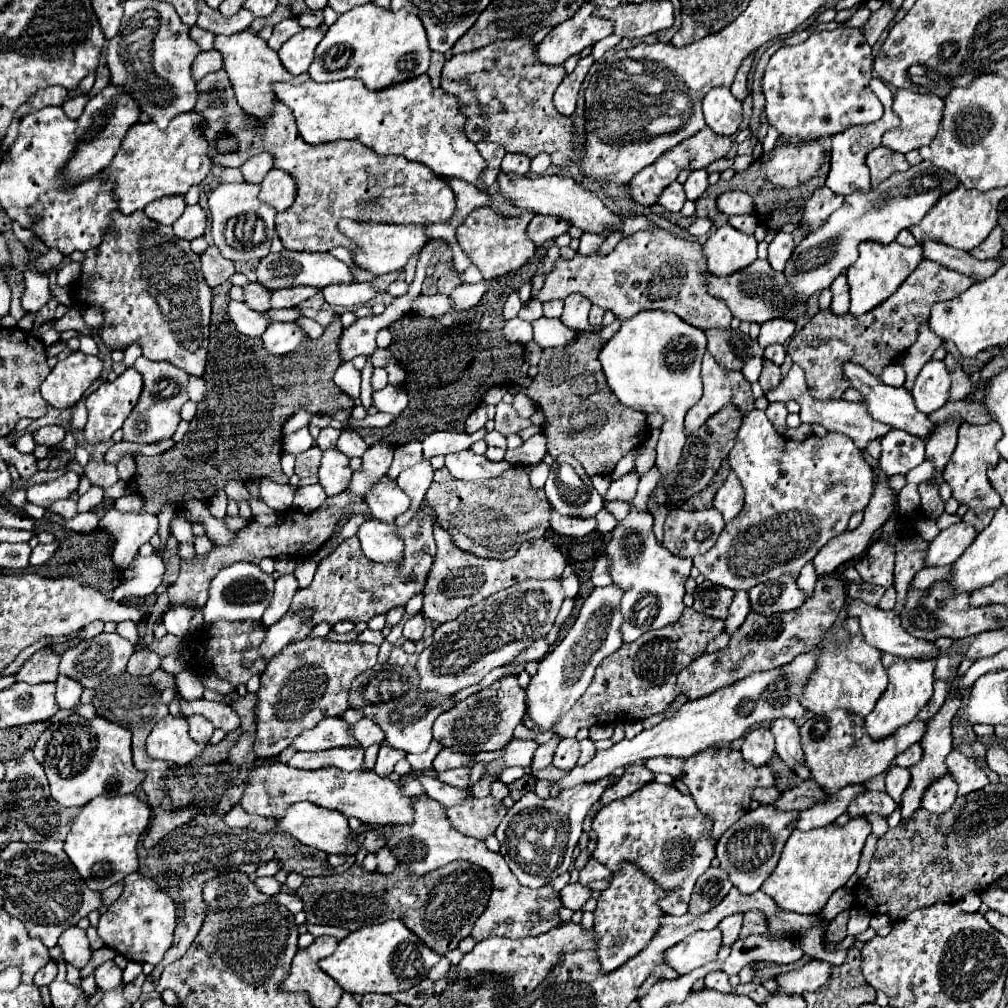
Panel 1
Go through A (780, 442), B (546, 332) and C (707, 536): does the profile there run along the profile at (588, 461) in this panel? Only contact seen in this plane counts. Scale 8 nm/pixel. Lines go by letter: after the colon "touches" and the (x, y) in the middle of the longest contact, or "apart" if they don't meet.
A: apart
B: touches (562, 345)
C: apart

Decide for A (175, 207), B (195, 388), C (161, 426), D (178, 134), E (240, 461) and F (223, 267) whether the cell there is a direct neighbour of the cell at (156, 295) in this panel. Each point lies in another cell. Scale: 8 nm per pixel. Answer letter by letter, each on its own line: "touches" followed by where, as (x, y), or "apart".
A: touches (155, 219)
B: touches (194, 375)
C: touches (165, 361)
D: touches (129, 213)
E: touches (208, 332)
F: touches (202, 273)

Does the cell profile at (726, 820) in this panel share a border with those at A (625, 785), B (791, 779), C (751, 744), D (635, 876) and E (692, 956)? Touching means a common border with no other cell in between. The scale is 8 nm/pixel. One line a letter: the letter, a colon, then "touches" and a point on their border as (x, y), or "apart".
A: touches (648, 769)
B: touches (773, 774)
C: touches (749, 762)
D: apart
E: apart

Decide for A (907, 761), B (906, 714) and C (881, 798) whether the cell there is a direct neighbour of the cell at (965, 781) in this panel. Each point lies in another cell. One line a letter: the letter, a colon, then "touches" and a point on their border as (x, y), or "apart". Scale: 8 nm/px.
A: apart
B: apart
C: apart

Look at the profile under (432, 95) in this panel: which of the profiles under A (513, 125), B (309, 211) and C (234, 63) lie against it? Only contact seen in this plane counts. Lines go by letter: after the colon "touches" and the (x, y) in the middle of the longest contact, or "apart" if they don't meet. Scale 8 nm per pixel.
A: touches (461, 111)
B: touches (358, 142)
C: touches (285, 81)

